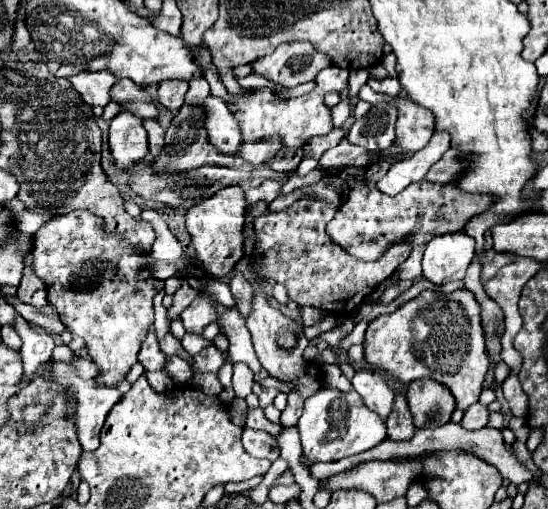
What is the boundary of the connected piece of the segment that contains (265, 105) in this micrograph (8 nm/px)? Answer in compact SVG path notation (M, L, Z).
M336 65L326 67L324 71L318 73L316 77L316 87L302 95L302 97L294 97L294 99L276 99L278 91L272 89L254 89L250 91L248 97L234 97L234 103L238 107L236 111L236 119L240 123L240 129L244 133L244 141L246 143L254 143L260 139L268 139L272 135L280 135L282 143L288 147L300 147L304 143L308 143L310 137L314 135L326 135L332 131L332 121L330 121L330 109L324 107L324 95L330 91L338 91L338 89L346 89L348 71L340 69Z

